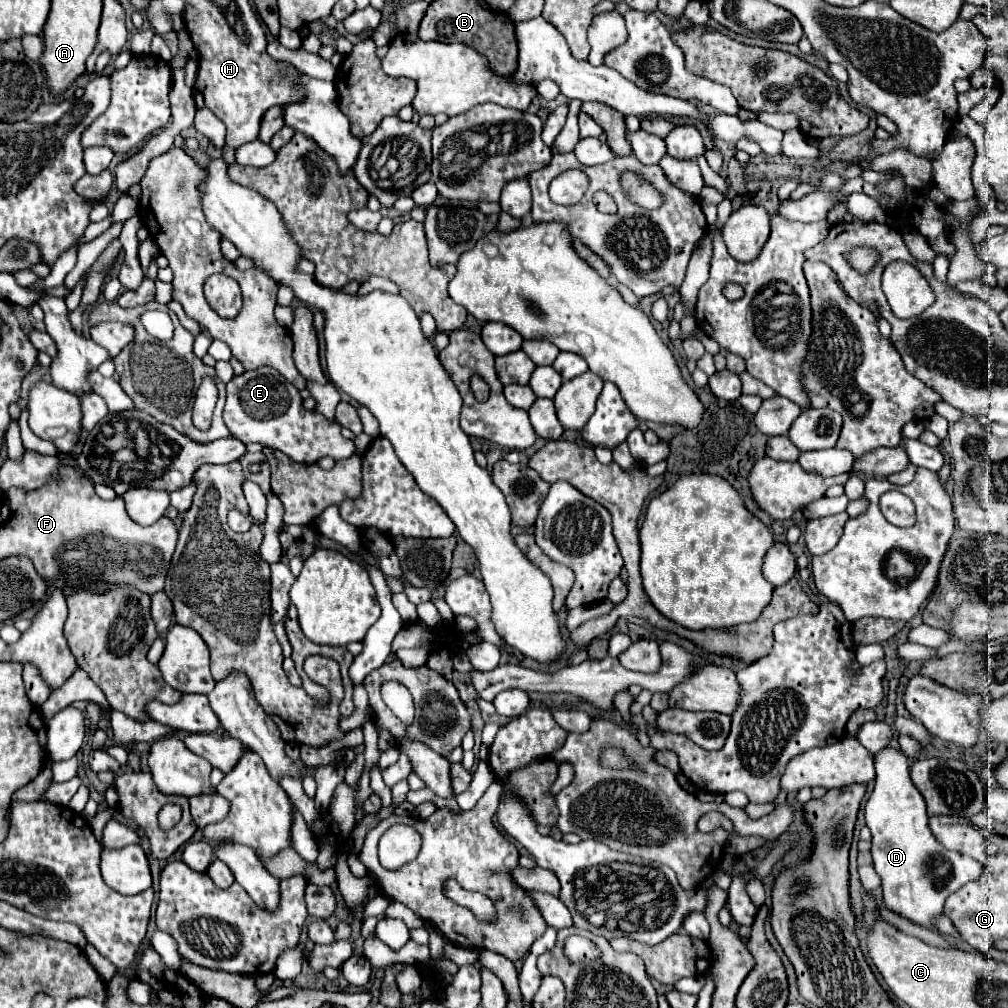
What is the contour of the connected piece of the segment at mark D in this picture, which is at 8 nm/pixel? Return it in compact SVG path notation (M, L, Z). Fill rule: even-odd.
M884 747L884 751L874 755L876 785L866 803L866 825L872 831L872 859L876 873L882 877L884 905L892 913L906 917L908 921L938 931L934 921L942 915L944 901L950 893L968 881L974 881L982 873L982 863L974 857L946 851L928 829L926 803L918 787L910 779L910 761L904 751L894 747ZM944 855L950 863L948 877L936 877L932 857Z

